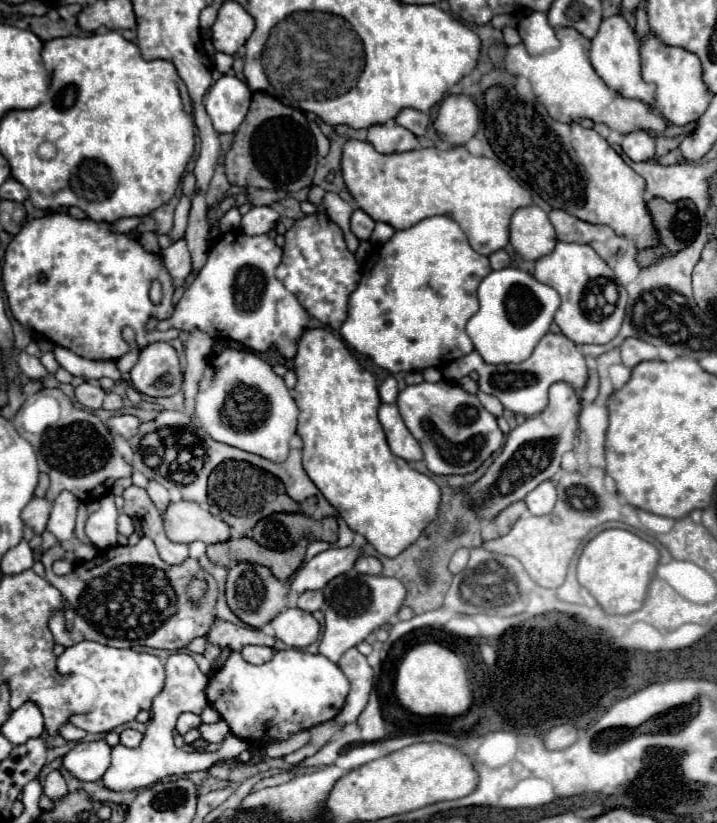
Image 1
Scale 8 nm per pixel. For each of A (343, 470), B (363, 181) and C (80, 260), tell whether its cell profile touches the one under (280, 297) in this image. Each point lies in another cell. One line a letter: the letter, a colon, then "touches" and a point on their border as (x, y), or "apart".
A: touches (298, 342)
B: apart
C: touches (177, 329)

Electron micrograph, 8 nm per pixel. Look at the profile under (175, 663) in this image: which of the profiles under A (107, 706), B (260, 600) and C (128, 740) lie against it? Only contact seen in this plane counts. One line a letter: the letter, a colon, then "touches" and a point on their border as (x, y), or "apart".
A: touches (162, 686)
B: apart
C: touches (132, 747)

